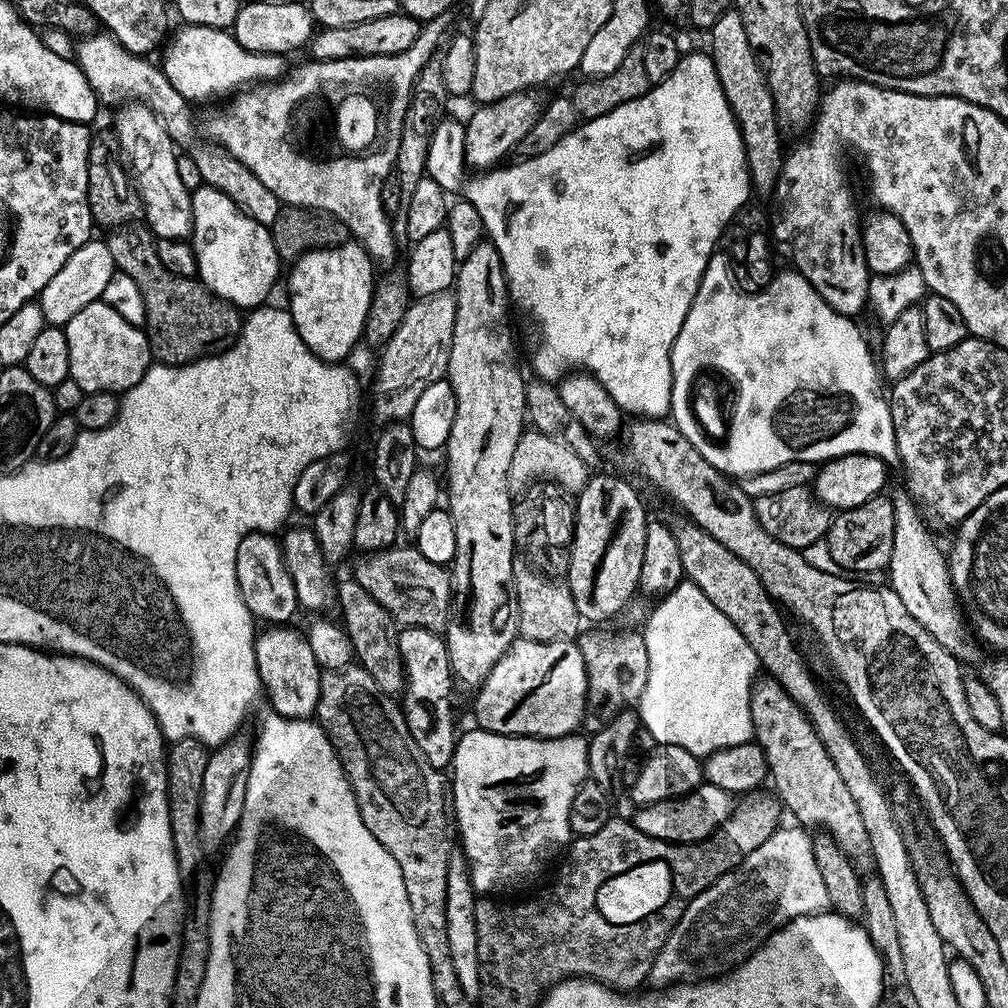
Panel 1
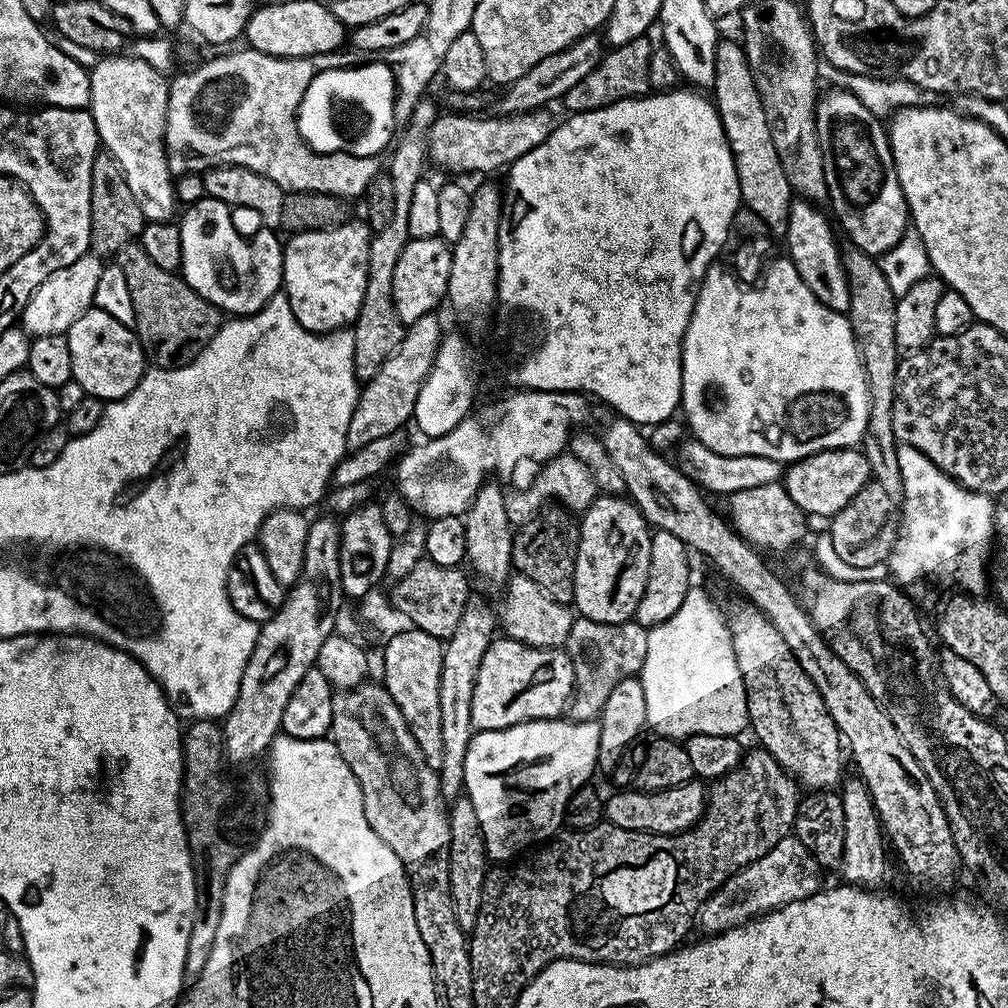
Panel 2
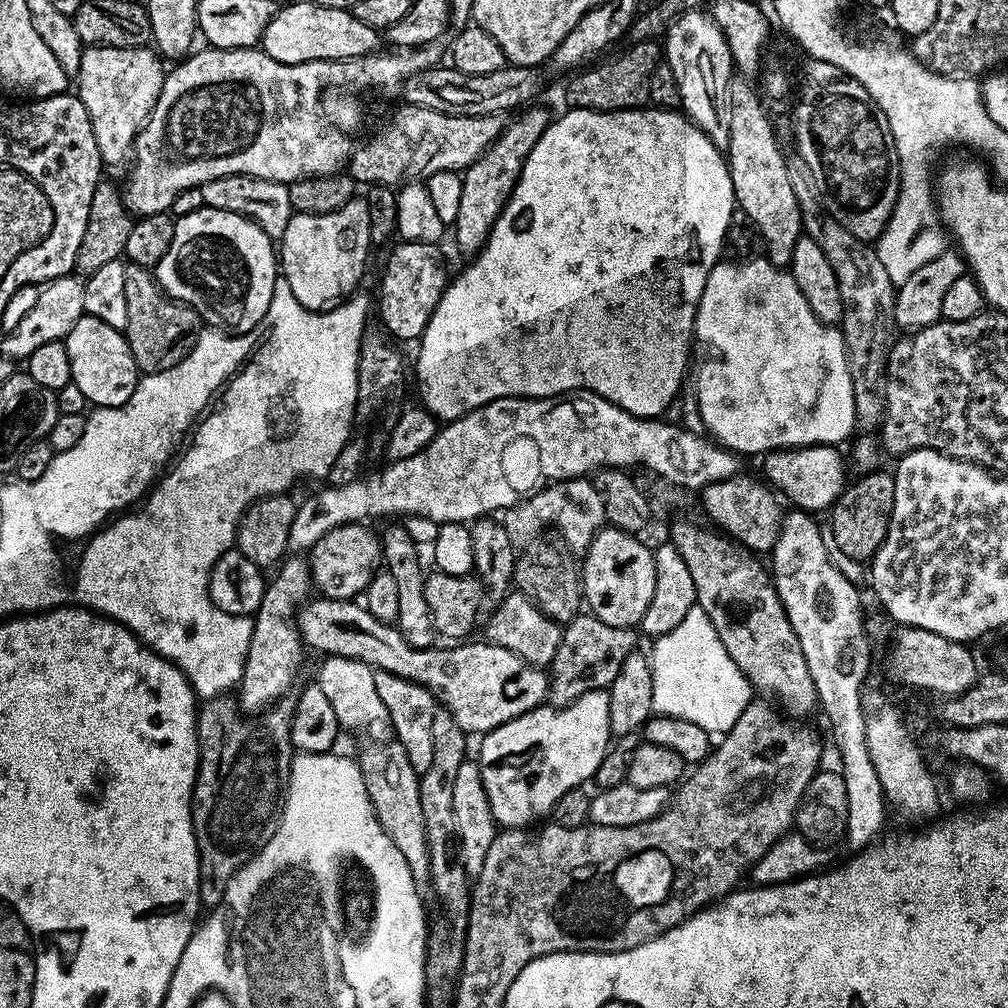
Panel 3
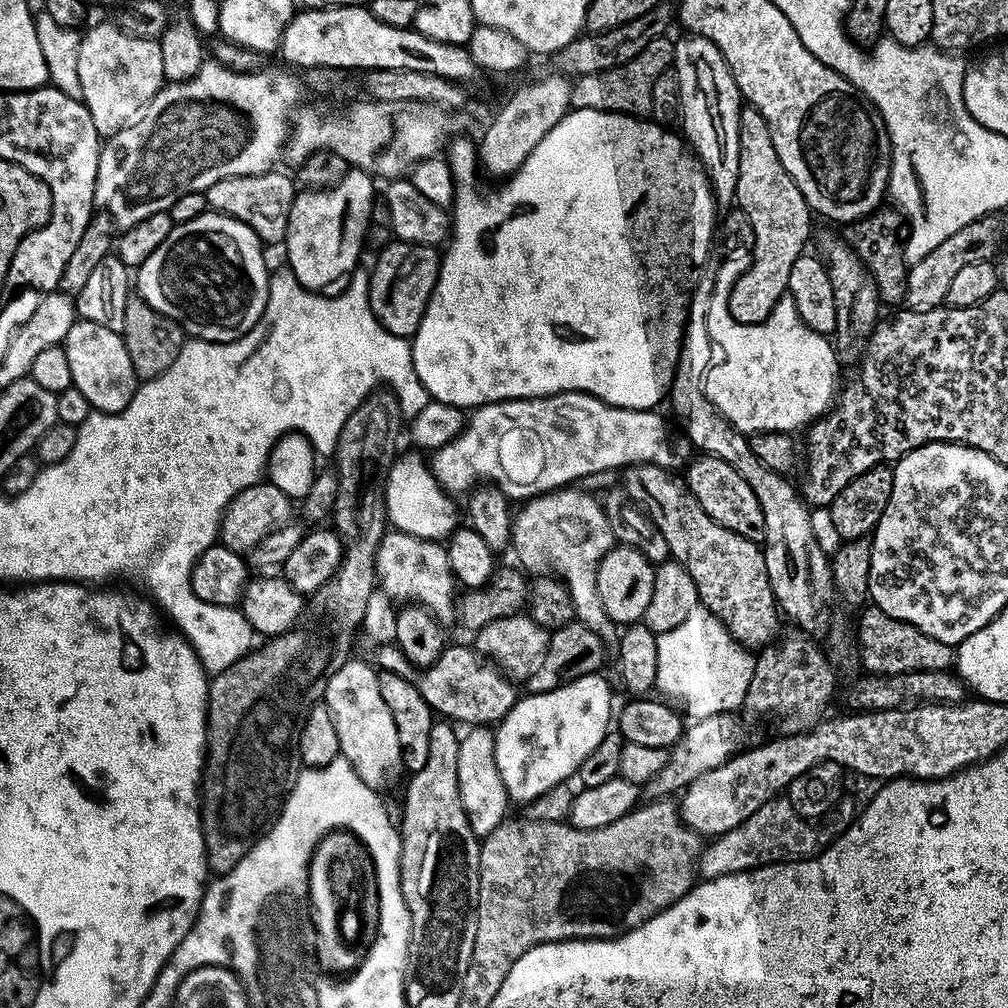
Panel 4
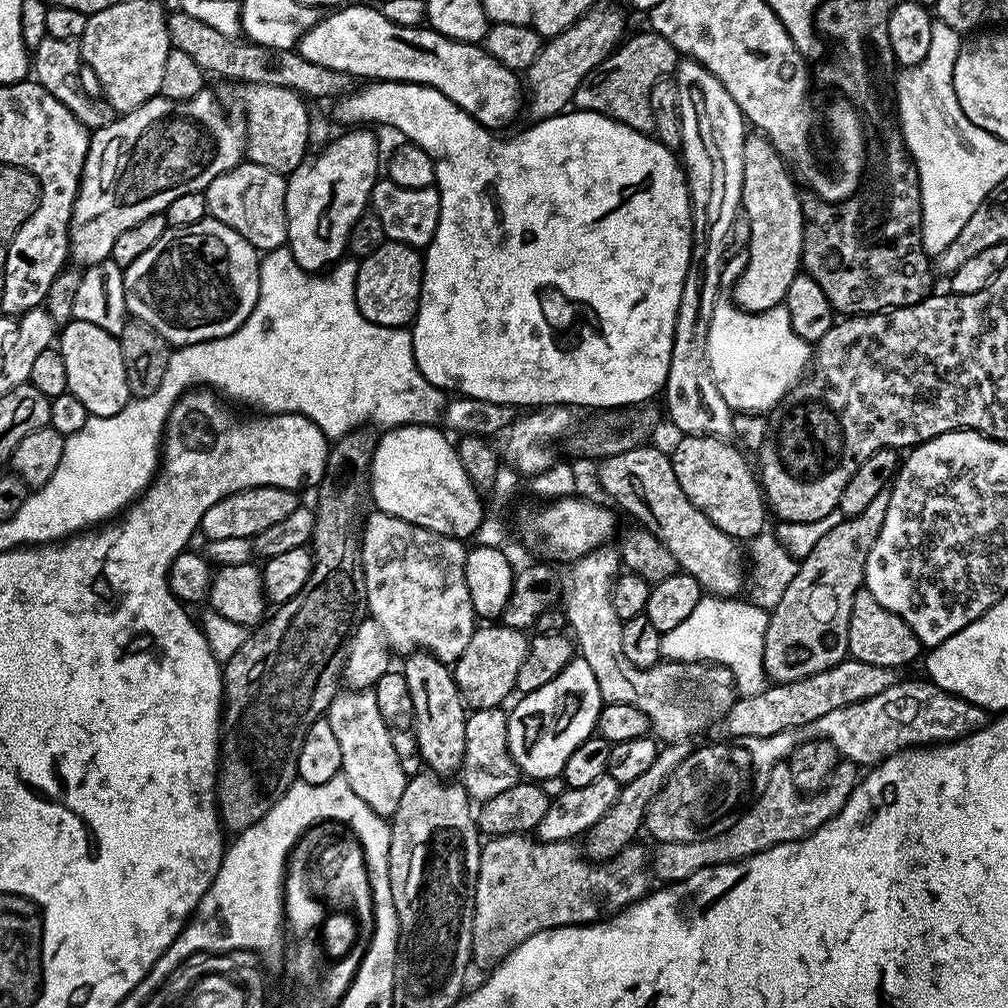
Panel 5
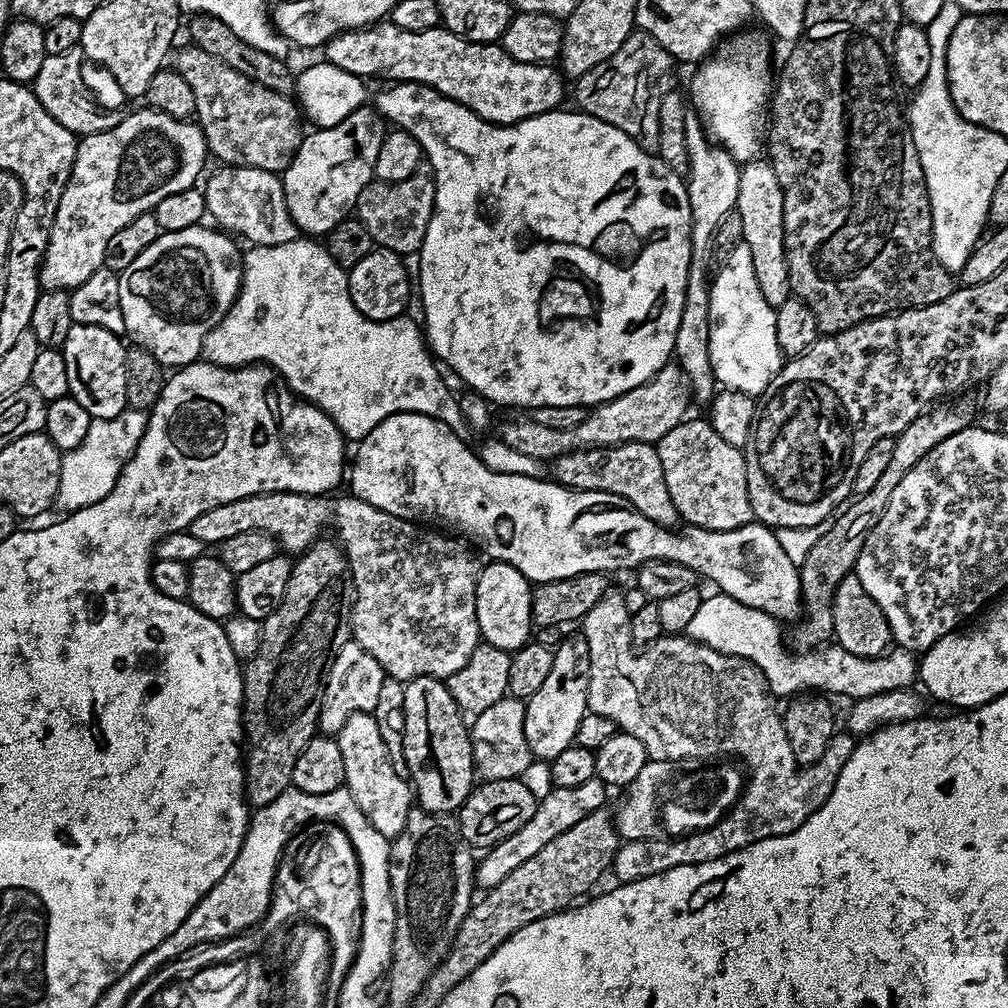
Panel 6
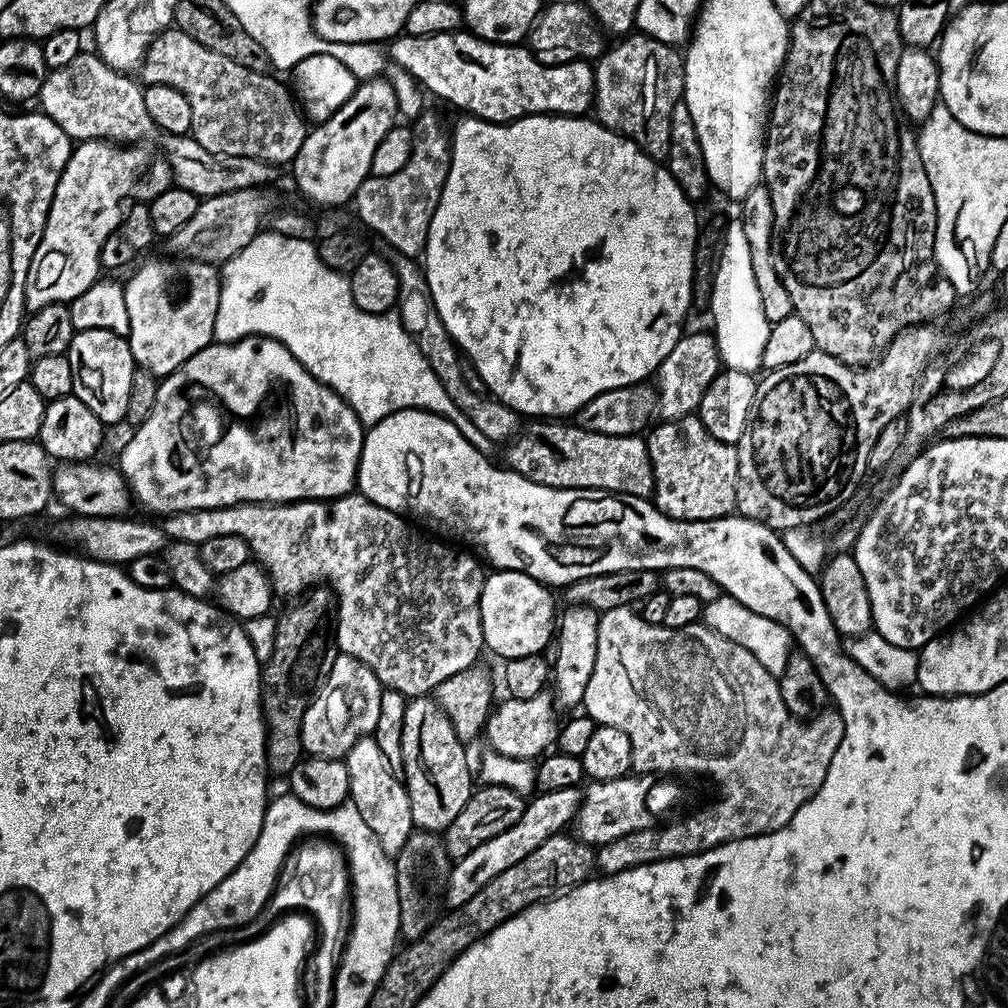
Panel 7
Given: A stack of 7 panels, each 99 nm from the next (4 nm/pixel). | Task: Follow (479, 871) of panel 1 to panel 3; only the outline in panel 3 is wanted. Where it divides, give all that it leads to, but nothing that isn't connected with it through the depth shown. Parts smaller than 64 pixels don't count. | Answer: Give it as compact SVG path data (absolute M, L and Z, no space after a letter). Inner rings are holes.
M602 688L582 694L582 698L565 708L541 706L498 726L493 732L483 733L478 763L482 784L486 786L486 798L497 825L501 829L527 828L543 821L543 816L555 809L566 790L579 788L585 783L583 780L591 781L595 777L598 762L602 762L608 753L612 739L610 702L607 691Z

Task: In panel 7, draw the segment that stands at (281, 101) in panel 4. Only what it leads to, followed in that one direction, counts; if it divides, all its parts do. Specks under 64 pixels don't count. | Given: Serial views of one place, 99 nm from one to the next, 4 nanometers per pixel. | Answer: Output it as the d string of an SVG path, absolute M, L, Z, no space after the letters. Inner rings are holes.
M86 140L73 147L62 170L62 178L58 178L58 186L54 190L54 202L46 218L42 242L38 242L34 262L30 262L30 274L26 274L24 307L29 313L42 310L42 306L68 304L76 300L78 294L90 290L102 272L100 248L126 215L125 209L120 209L120 204L142 204L162 194L162 190L173 187L172 169L168 166L165 153L148 147L152 146L144 142L125 146L107 140Z

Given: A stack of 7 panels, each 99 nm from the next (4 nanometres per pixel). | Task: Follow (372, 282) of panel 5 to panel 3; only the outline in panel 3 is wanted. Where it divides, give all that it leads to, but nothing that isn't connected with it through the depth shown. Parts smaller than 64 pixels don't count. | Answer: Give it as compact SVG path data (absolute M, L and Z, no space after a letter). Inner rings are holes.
M400 242L397 245L384 264L384 277L380 280L380 320L389 337L416 342L426 330L448 286L450 271L444 265L444 256L437 245L422 242Z

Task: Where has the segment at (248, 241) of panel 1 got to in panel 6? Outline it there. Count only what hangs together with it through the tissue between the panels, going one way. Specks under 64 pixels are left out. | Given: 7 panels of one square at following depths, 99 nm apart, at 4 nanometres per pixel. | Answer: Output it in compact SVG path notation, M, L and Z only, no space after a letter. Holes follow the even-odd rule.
M195 224L186 230L161 232L157 240L150 242L150 246L146 246L146 250L142 250L142 254L138 254L138 258L134 258L134 262L130 262L130 266L126 266L126 270L119 273L118 302L122 306L124 332L126 333L127 339L129 341L132 339L131 343L135 347L145 348L147 352L154 354L157 362L164 365L165 369L168 370L175 370L181 368L184 364L192 364L194 361L201 359L206 334L210 334L210 330L214 330L214 326L218 326L218 322L222 322L224 315L232 309L236 301L236 295L240 292L240 283L244 277L244 257L242 255L242 248L239 248L241 245L227 231L217 230L215 227L212 227L213 229L204 227L200 224Z

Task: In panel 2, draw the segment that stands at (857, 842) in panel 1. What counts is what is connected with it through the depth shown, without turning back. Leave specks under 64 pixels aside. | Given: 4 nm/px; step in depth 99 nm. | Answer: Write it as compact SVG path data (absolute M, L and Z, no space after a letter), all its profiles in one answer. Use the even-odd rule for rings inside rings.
M744 598L737 599L729 608L726 608L726 619L732 635L734 658L738 658L738 670L744 679L750 732L760 739L757 740L759 747L769 752L792 775L797 785L808 790L835 789L841 783L840 771L844 768L843 762L840 761L842 737L839 728L834 726L834 718L830 718L826 710L826 702L822 694L818 694L806 670L802 670L794 654L790 654L790 646L782 642L782 634L774 630L774 626L760 613L760 609Z

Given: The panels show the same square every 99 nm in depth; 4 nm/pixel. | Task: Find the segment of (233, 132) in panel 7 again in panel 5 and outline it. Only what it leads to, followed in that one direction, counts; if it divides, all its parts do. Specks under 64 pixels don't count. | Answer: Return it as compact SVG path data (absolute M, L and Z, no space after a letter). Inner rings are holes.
M241 83L235 87L236 96L244 110L242 119L247 128L246 156L258 166L287 174L305 163L307 142L307 103L288 87Z

